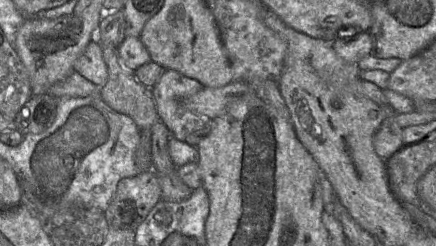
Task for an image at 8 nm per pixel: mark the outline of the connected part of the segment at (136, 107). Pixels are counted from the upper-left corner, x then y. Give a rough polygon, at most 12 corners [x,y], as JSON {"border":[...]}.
{"border":[[101,45],[108,70],[99,95],[140,130],[160,119],[151,90]]}

